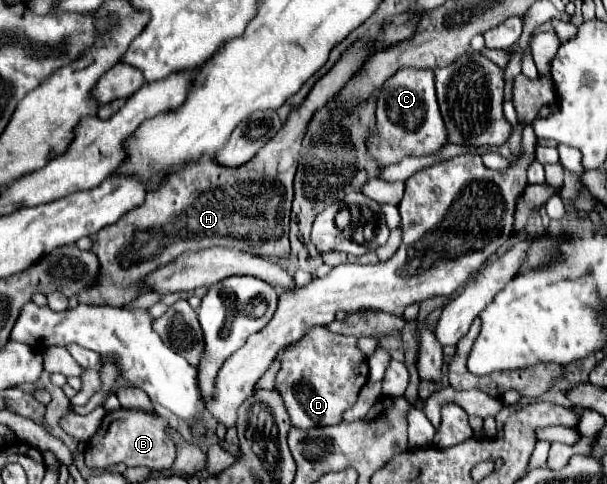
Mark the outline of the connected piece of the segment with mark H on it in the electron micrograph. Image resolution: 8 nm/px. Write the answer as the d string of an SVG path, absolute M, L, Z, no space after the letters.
M353 44L313 86L305 102L289 114L281 132L277 132L277 136L247 164L227 168L217 164L213 156L201 156L199 160L185 164L179 172L169 174L167 184L149 192L143 206L127 212L117 224L93 234L93 252L99 256L101 274L93 288L79 294L79 304L127 306L127 300L141 294L139 280L159 266L173 262L183 252L227 246L263 258L287 258L293 176L299 164L299 150L307 124L315 110L343 88L345 80L353 74L353 68L357 68L357 60L365 60L365 52L371 52L367 44Z

